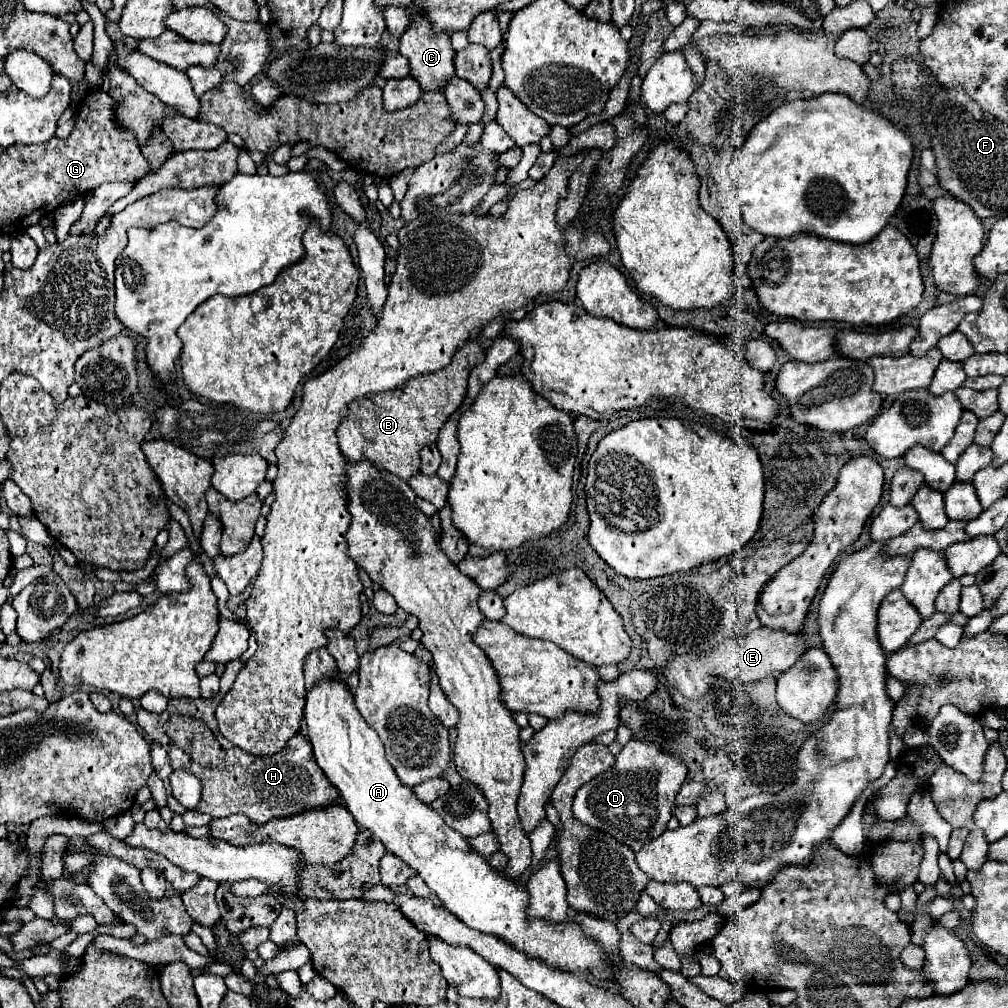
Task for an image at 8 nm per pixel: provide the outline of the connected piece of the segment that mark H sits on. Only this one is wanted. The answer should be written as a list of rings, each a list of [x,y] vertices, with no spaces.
[[[234,660],[226,664],[226,672],[220,678],[220,692],[212,700],[190,700],[190,698],[170,698],[168,708],[162,714],[152,714],[138,710],[140,728],[160,744],[168,756],[174,770],[186,768],[202,782],[202,798],[196,806],[198,812],[206,812],[212,818],[226,818],[230,814],[244,814],[254,824],[266,824],[272,818],[300,814],[312,808],[324,808],[328,804],[340,802],[338,790],[328,782],[324,772],[318,768],[310,742],[296,734],[280,754],[274,756],[252,756],[238,746],[230,744],[218,730],[214,710],[232,688],[236,674],[242,670],[244,662]]]

